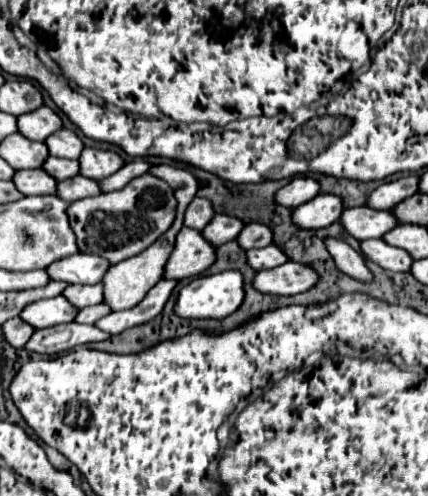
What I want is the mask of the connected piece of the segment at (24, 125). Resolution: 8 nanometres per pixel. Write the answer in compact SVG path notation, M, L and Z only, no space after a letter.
M40 106L32 112L20 114L16 120L18 120L18 132L36 142L44 142L42 136L48 136L62 128L58 114L48 106Z

